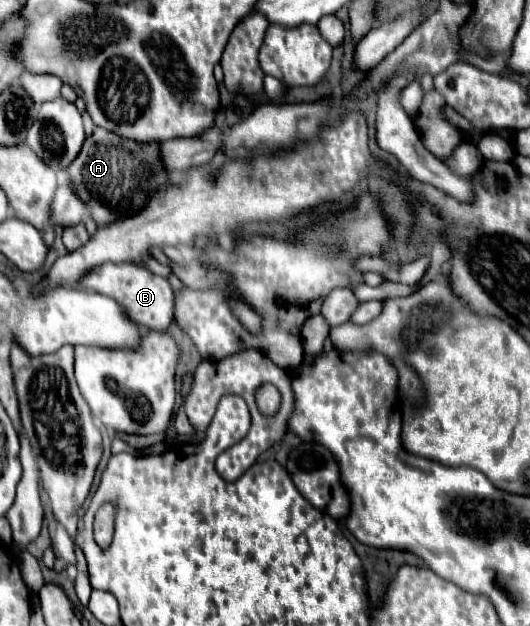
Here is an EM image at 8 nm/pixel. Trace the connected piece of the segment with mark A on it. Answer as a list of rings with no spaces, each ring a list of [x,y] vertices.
[[[98,128],[84,142],[82,152],[70,164],[68,174],[74,192],[90,208],[90,214],[94,214],[98,226],[122,220],[140,210],[150,192],[170,182],[168,174],[162,168],[158,144],[146,144],[144,148],[138,146],[138,142],[126,142],[126,138],[118,138],[116,134],[110,134],[102,128]]]

